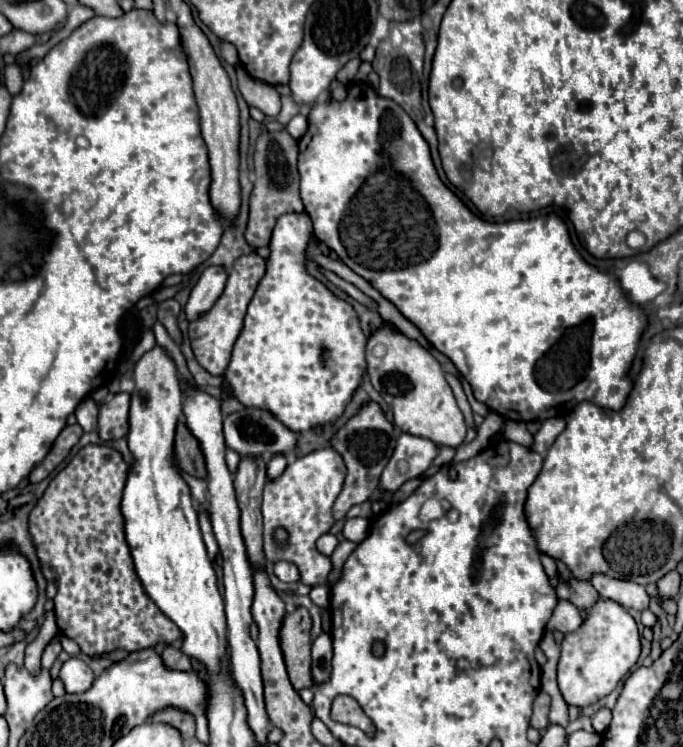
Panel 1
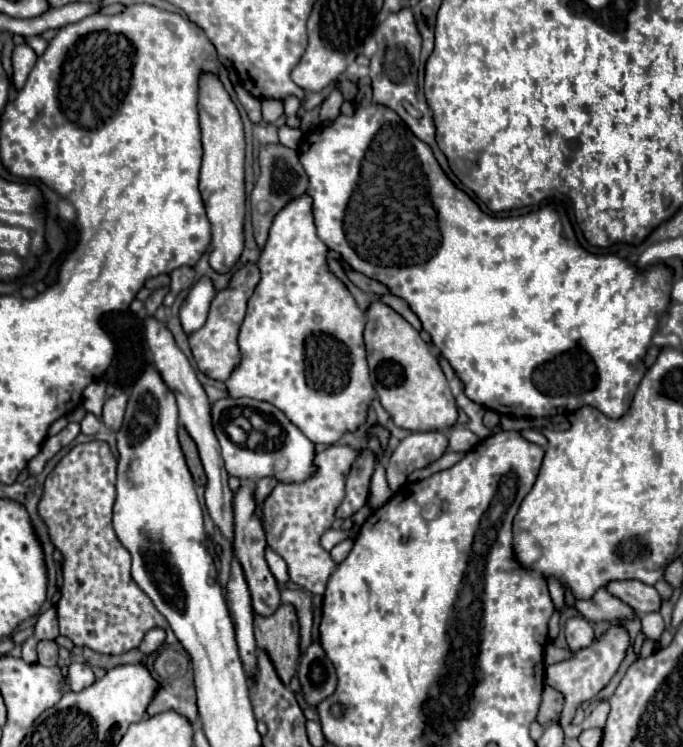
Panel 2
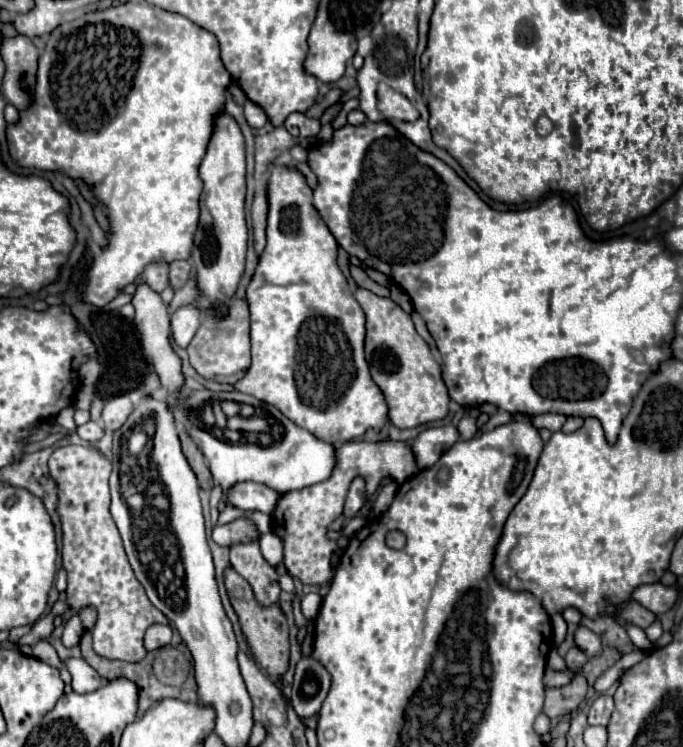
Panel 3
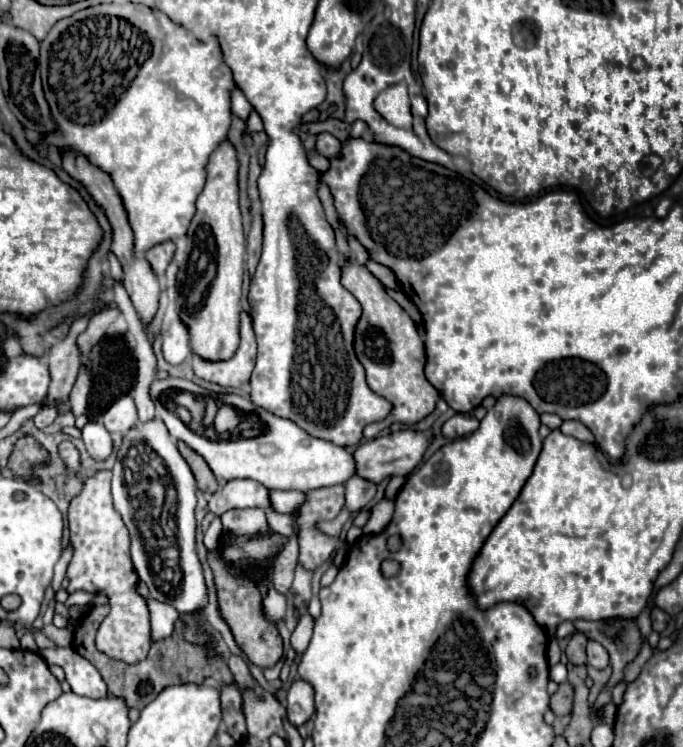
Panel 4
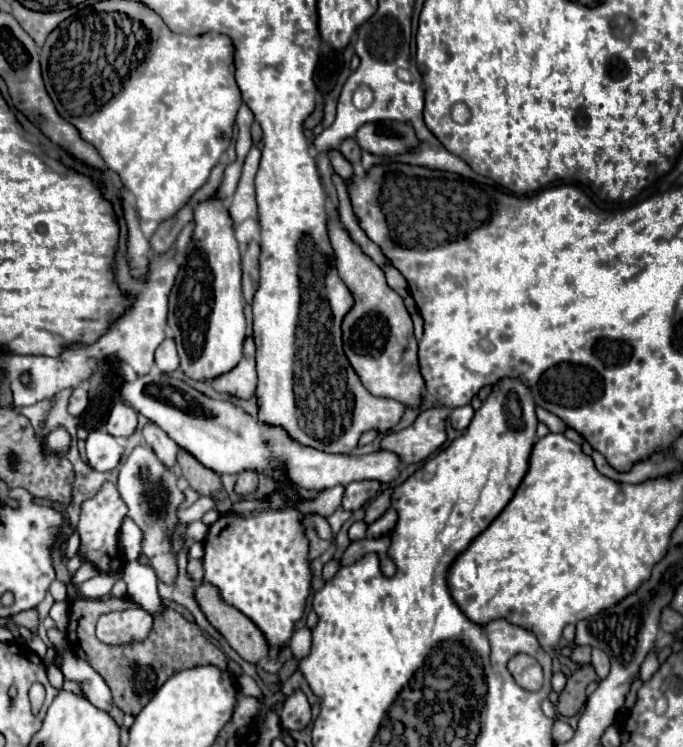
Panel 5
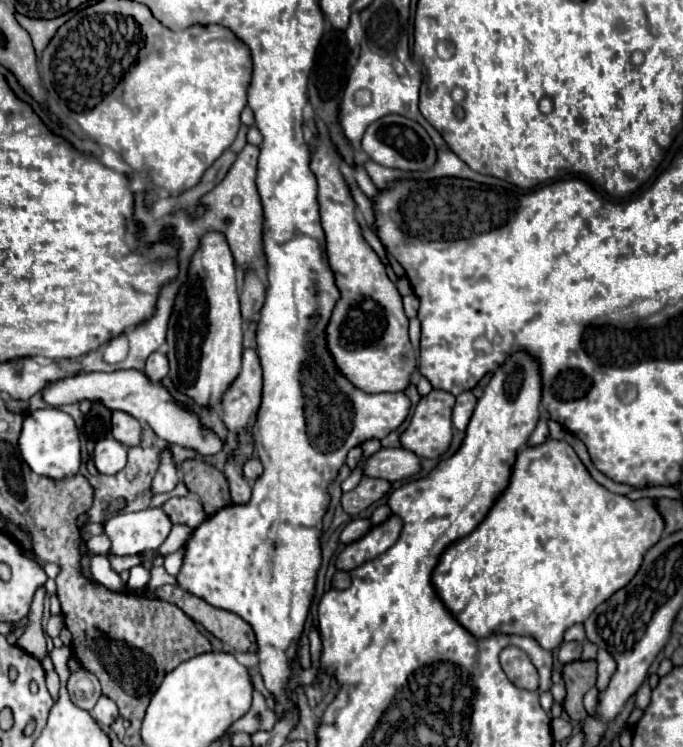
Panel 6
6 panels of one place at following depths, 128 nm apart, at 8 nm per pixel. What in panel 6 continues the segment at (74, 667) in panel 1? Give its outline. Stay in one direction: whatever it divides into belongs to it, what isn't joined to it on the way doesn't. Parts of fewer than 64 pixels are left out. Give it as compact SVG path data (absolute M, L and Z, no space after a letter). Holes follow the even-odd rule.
M100 696L94 710L92 710L92 716L102 724L102 726L110 726L116 718L118 718L118 708L116 704L108 698L108 696Z

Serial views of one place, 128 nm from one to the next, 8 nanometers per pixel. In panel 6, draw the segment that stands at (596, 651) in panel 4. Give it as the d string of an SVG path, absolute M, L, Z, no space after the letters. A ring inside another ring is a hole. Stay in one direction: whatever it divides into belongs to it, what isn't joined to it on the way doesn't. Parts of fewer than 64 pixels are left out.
M598 650L596 662L598 662L598 682L596 682L596 686L598 686L598 690L604 690L608 680L610 680L610 676L616 670L616 662L606 650Z

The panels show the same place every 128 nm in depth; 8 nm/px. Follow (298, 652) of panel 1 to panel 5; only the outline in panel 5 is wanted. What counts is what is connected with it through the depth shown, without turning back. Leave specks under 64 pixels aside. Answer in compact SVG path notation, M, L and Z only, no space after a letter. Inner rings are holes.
M202 582L196 590L196 598L212 626L246 662L258 664L262 658L268 656L270 646L262 630L238 608L224 604L220 590L214 584Z

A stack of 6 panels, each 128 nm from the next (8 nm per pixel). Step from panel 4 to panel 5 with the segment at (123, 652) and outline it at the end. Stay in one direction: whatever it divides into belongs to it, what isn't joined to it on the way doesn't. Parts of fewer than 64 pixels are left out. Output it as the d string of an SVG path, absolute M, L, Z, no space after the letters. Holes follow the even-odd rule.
M104 482L100 486L100 490L96 492L96 496L88 498L80 506L80 520L78 520L76 532L80 534L82 542L80 542L78 554L84 562L92 564L102 574L114 574L126 566L126 558L120 548L120 528L122 528L122 520L124 520L126 512L128 512L128 508L122 502L122 498L118 496L118 490L112 482ZM126 608L122 612L108 612L96 624L96 636L110 646L142 642L152 630L154 618L142 608Z

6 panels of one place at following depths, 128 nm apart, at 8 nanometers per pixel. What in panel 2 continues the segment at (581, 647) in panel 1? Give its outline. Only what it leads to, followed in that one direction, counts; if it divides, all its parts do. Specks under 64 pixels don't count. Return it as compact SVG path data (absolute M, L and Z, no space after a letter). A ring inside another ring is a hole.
M616 624L616 626L610 626L608 630L604 630L604 634L598 640L594 640L590 646L586 646L578 652L572 652L572 656L568 660L562 660L562 662L546 668L546 684L556 688L564 696L564 710L562 710L560 726L570 724L576 708L584 700L592 700L612 680L612 676L618 672L620 664L624 662L628 648L630 648L628 630L622 624Z

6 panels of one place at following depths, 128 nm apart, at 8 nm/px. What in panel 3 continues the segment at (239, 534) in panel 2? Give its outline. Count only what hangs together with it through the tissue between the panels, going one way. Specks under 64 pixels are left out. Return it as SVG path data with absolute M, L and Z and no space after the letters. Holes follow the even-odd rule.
M238 542L230 546L230 564L232 568L248 580L252 592L260 606L272 606L278 602L280 584L276 570L262 558L258 542Z

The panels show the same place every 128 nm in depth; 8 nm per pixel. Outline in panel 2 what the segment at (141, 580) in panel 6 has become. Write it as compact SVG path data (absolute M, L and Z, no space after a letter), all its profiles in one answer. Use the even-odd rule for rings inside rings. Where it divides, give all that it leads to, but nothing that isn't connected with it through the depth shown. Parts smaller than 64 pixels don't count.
M154 628L144 636L144 640L140 644L140 652L144 652L148 656L148 654L156 652L158 647L160 647L160 628Z

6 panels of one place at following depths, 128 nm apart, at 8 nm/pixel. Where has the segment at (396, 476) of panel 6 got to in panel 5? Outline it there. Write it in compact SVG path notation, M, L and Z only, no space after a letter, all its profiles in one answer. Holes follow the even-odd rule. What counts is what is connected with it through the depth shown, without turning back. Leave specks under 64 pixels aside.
M152 370L150 374L138 376L134 382L124 384L122 400L134 406L134 410L142 412L148 420L156 422L180 448L188 450L206 468L214 470L220 476L252 470L256 474L264 474L274 482L286 480L294 488L306 488L306 490L326 490L338 484L346 486L354 480L392 482L398 476L400 460L392 452L378 450L366 456L354 456L354 454L328 454L316 448L308 448L298 440L292 440L292 436L288 436L284 428L264 424L232 402L206 398L202 396L202 392L194 390L186 382L172 378L168 374L162 374L158 370ZM162 386L172 386L182 394L192 394L192 398L202 406L204 414L192 416L192 412L184 412L172 406L168 400L160 398Z

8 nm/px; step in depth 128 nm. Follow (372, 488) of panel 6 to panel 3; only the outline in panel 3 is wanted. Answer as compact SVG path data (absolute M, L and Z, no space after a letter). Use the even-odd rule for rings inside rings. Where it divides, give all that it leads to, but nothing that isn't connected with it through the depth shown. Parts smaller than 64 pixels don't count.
M354 478L348 490L348 498L346 498L346 506L344 506L344 516L346 518L354 518L360 508L364 506L364 478Z

